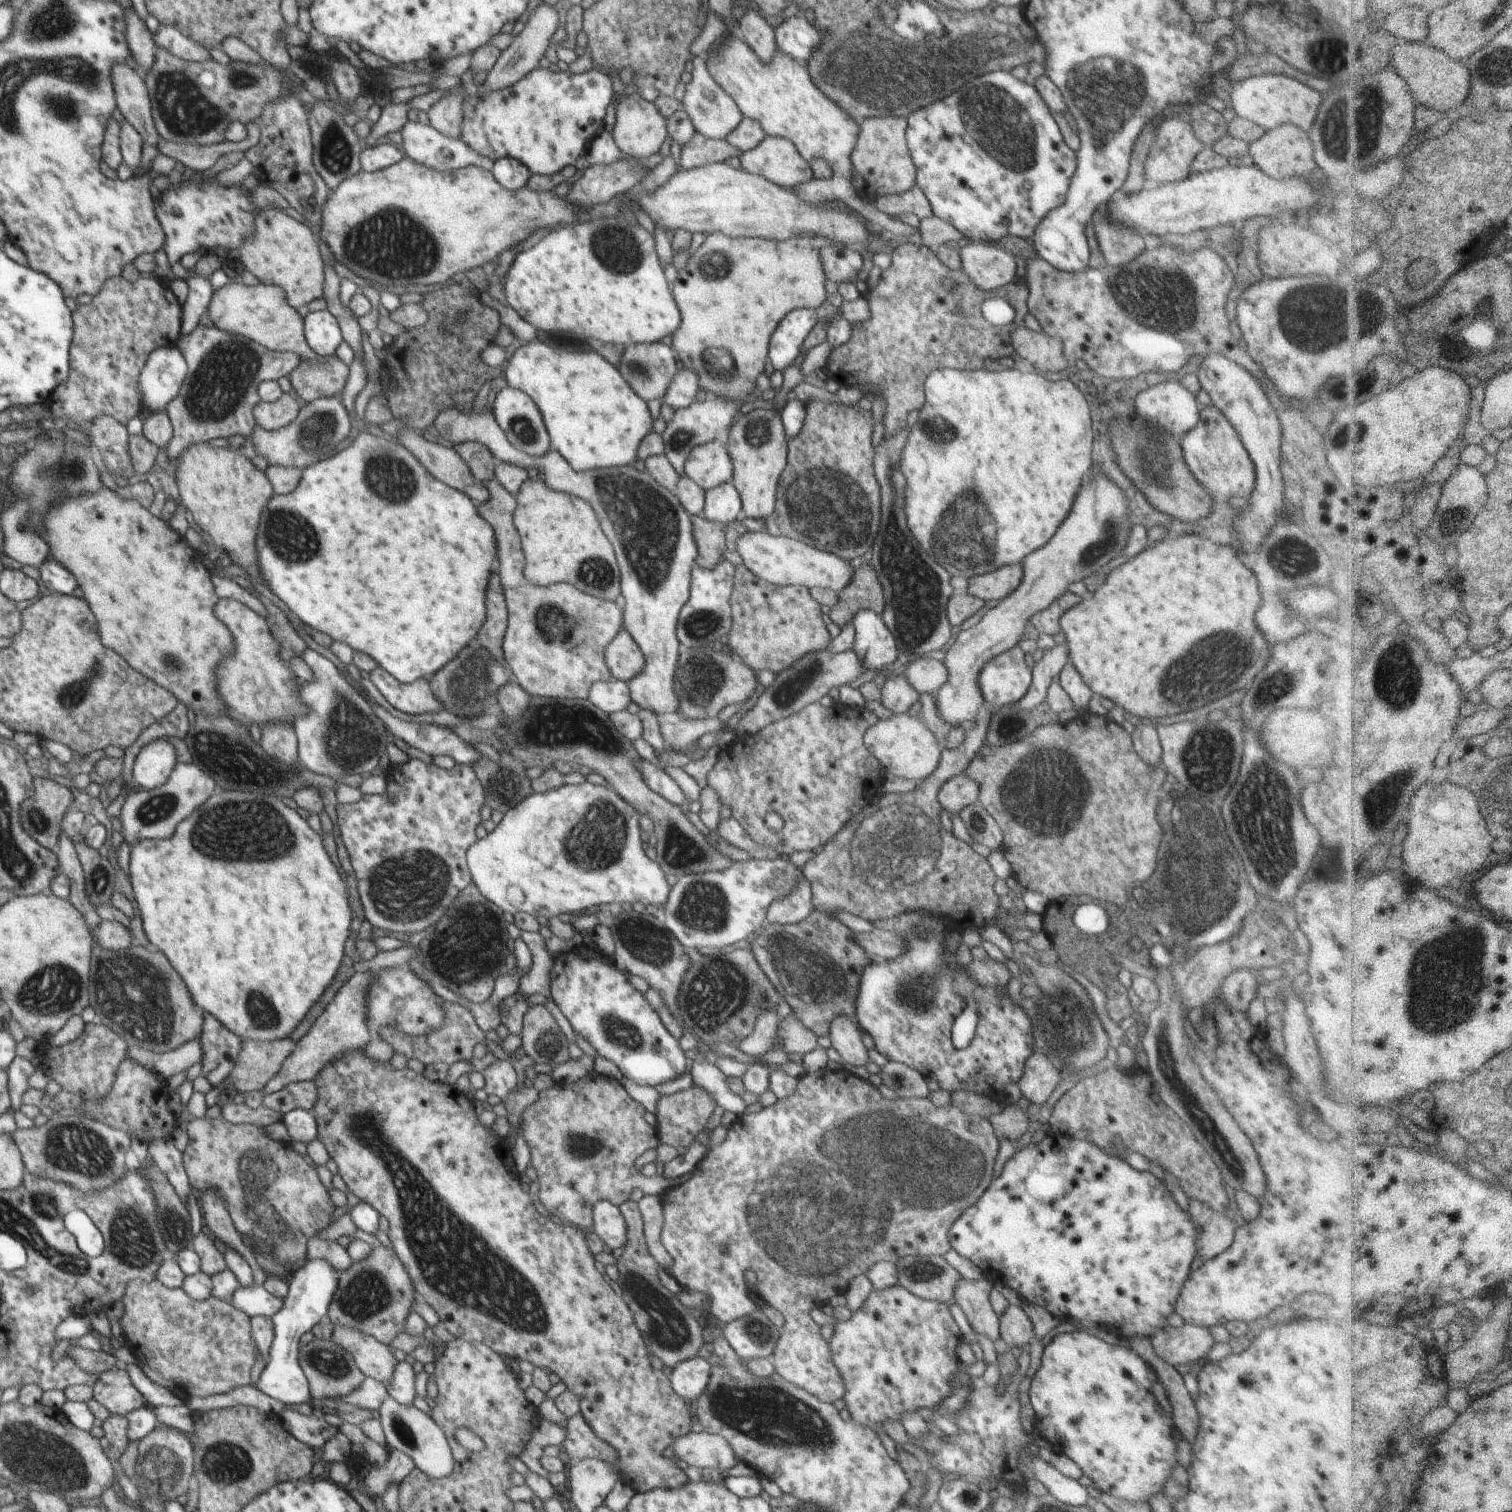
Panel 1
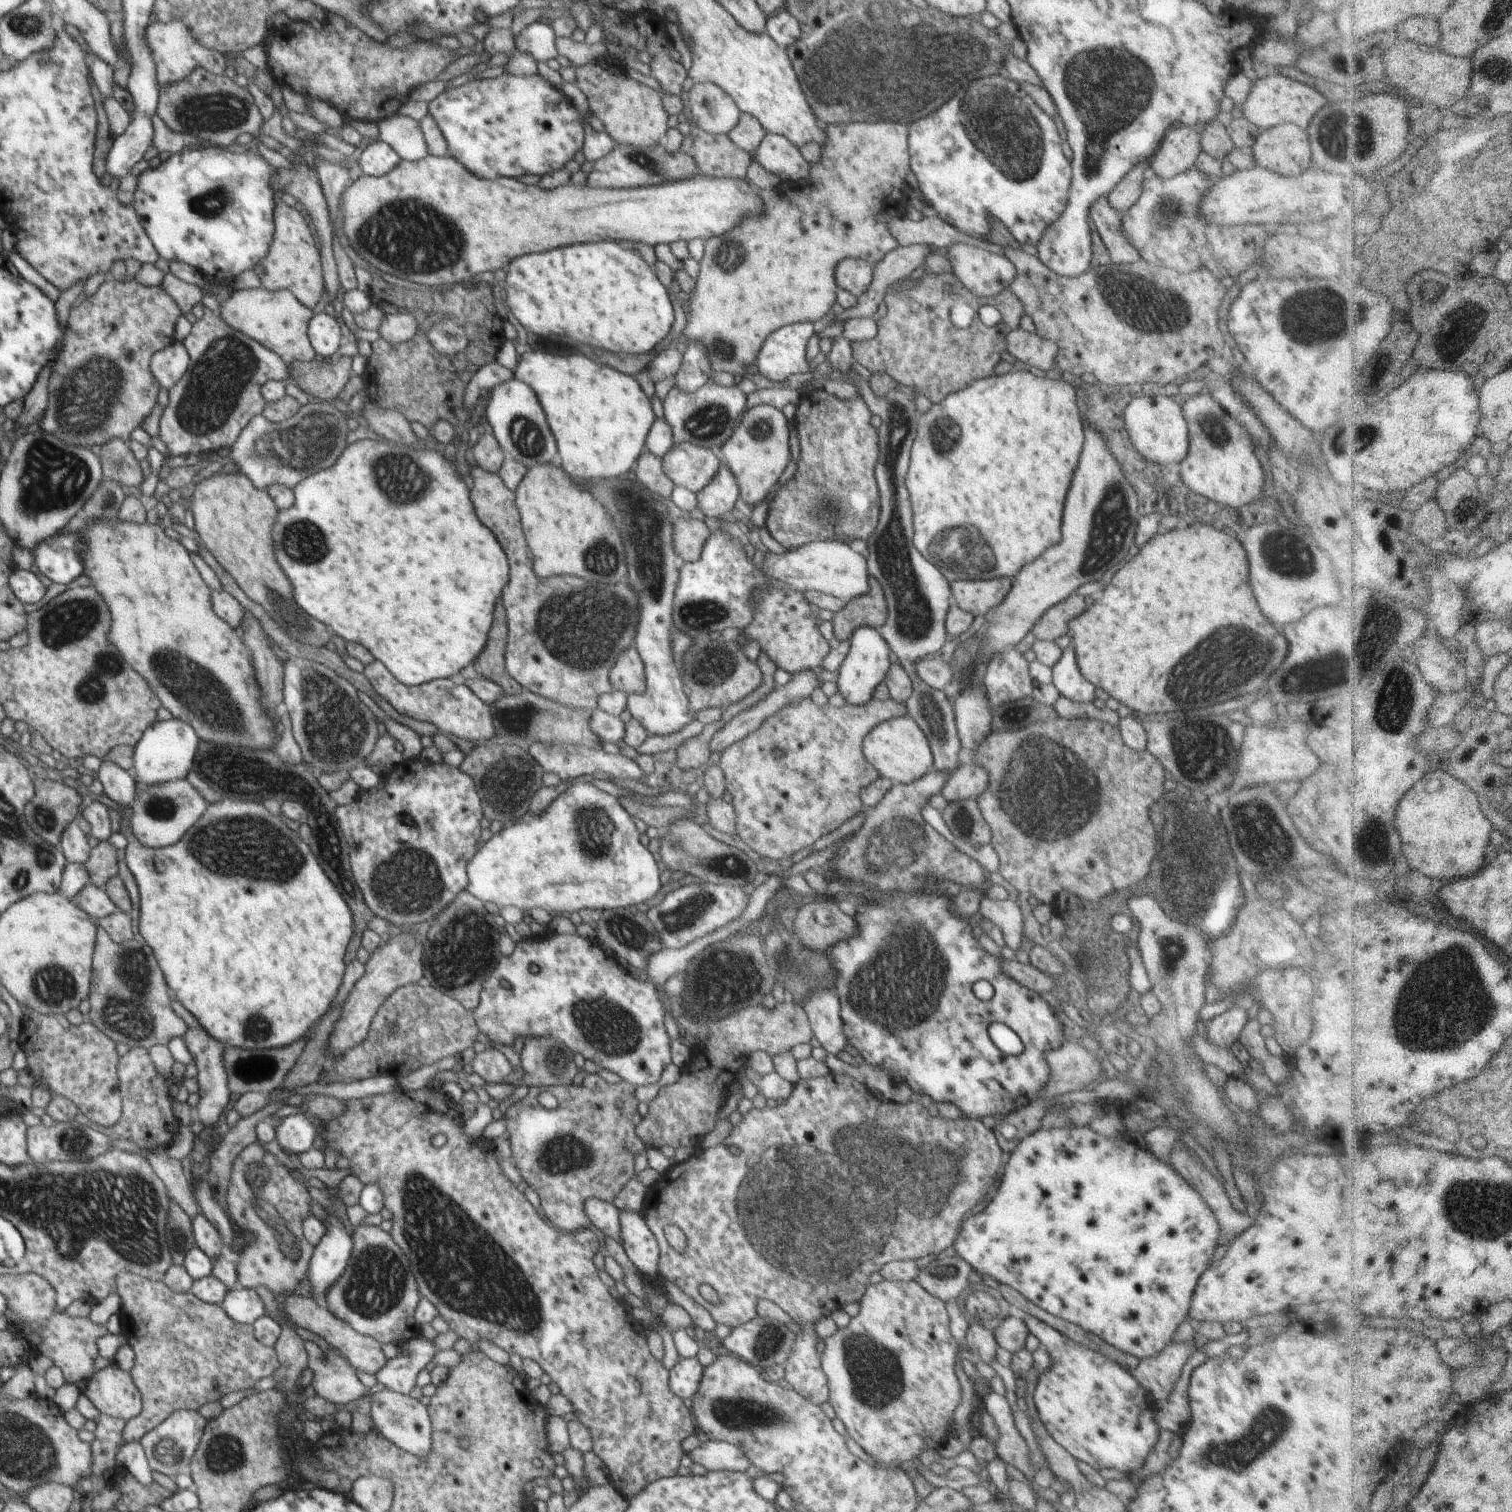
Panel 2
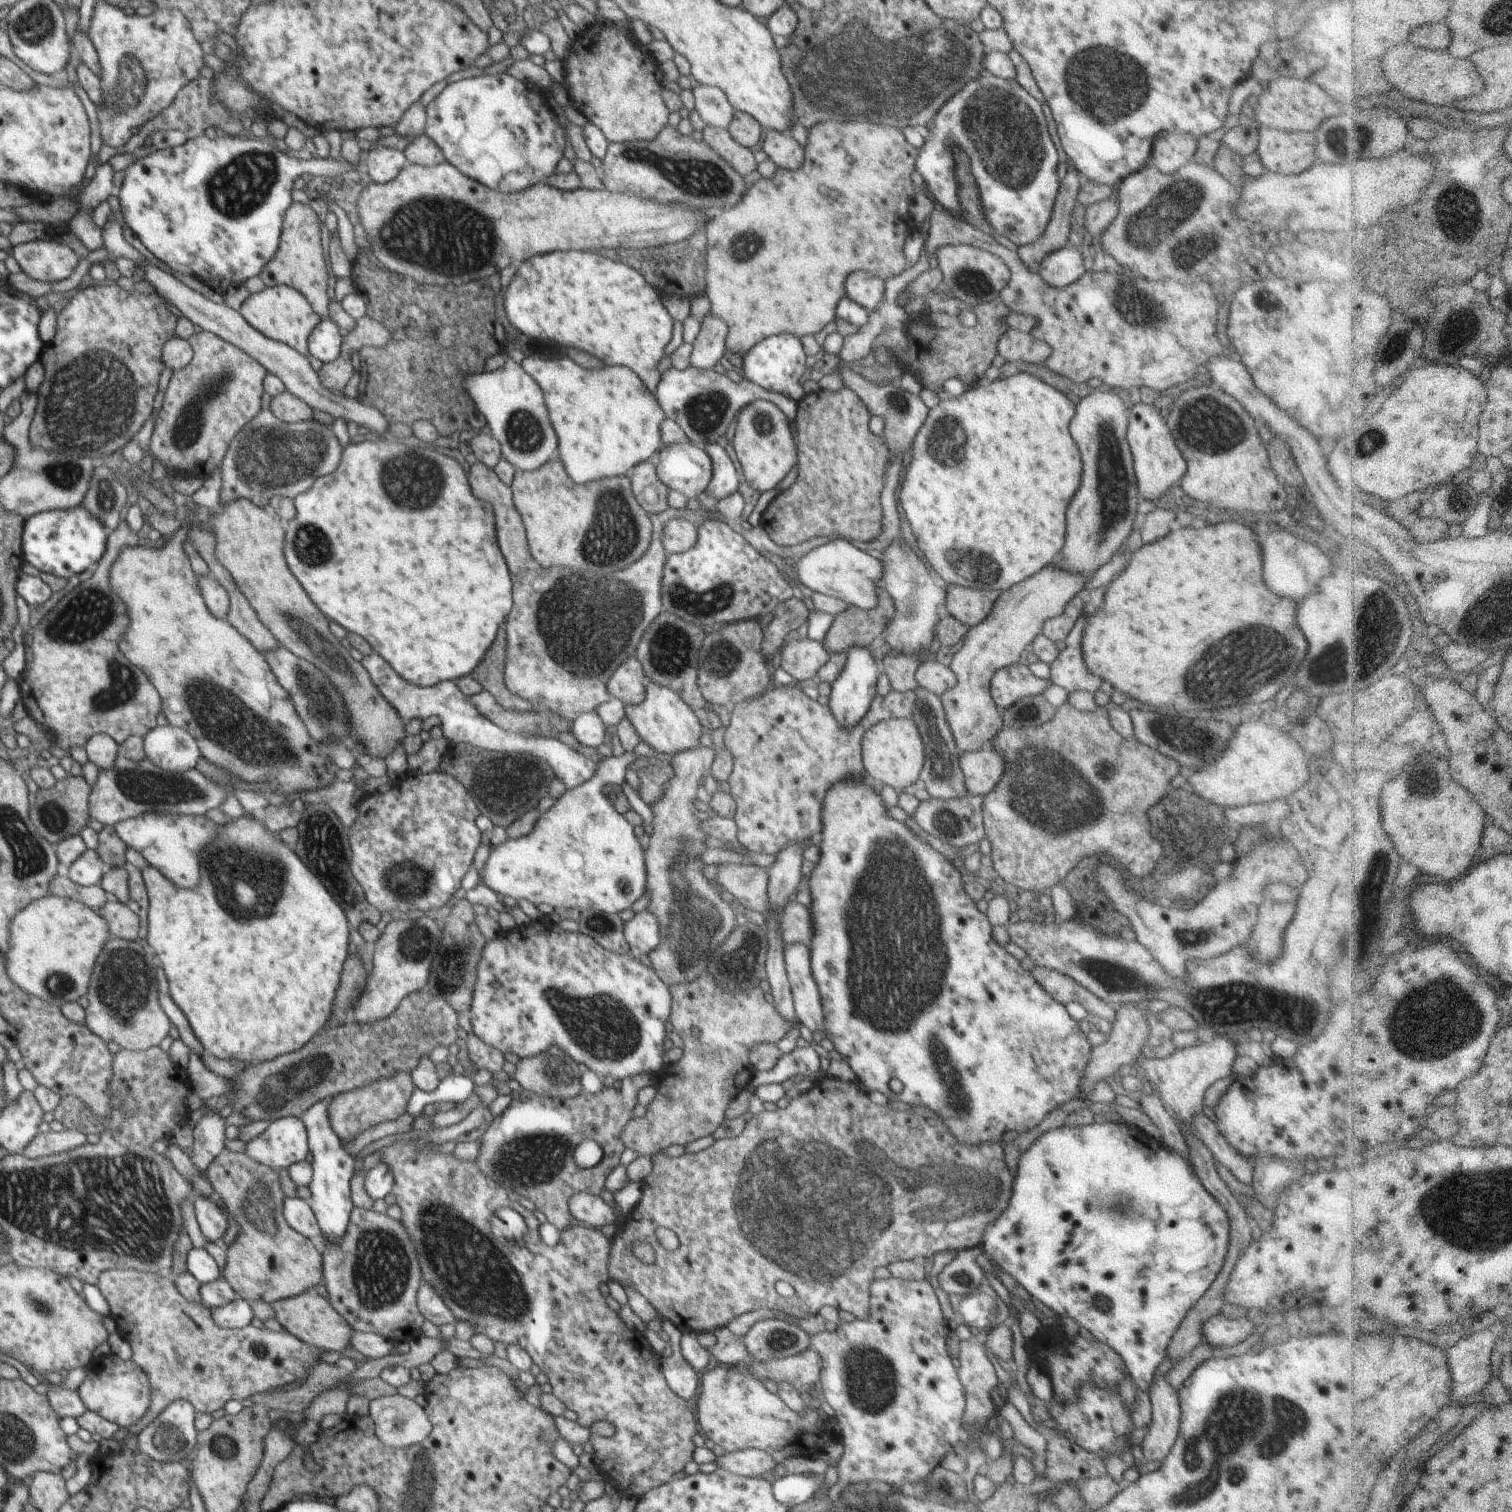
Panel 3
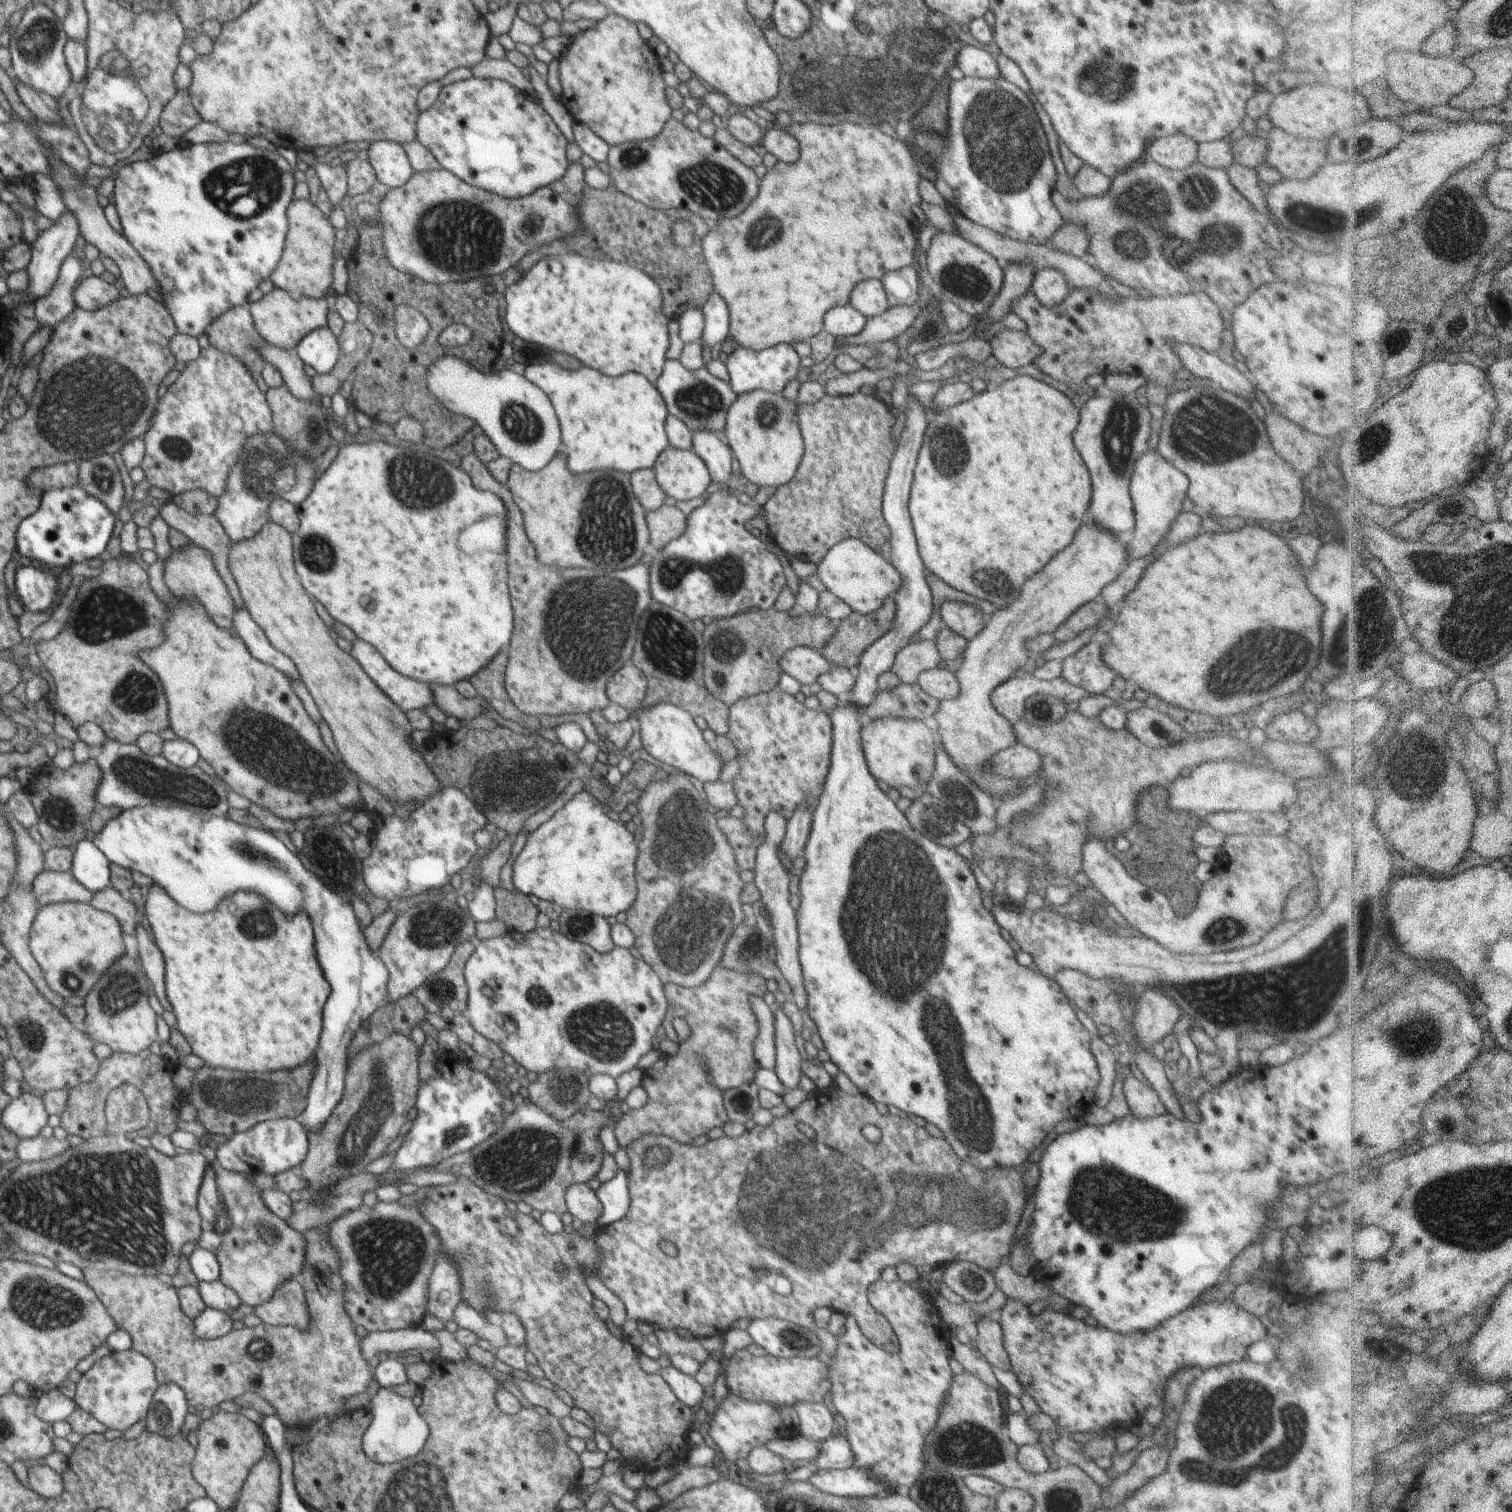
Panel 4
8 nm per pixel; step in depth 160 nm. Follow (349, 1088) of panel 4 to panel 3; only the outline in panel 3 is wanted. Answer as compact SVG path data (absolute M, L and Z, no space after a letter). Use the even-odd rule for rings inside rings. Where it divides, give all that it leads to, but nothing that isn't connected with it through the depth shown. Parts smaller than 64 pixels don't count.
M398 1071L391 1077L376 1079L372 1083L333 1097L327 1113L332 1130L340 1139L343 1148L347 1142L354 1140L364 1130L368 1130L368 1128L372 1128L376 1124L382 1124L382 1122L402 1117L406 1113L408 1100L410 1100L415 1088L411 1073Z

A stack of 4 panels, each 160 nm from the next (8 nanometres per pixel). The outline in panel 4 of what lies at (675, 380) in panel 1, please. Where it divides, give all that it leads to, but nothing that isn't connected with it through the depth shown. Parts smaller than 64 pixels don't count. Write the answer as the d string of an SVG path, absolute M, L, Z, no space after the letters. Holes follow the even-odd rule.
M714 288L701 309L705 322L702 340L712 348L729 335L729 310L726 301Z

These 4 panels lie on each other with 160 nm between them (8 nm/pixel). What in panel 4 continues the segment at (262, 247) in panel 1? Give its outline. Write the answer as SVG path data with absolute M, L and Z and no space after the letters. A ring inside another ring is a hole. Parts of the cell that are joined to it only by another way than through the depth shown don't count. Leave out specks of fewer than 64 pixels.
M293 198L288 205L288 232L278 266L269 274L275 287L285 290L295 299L306 297L321 299L328 295L332 286L332 269L335 262L334 244L336 234L334 227L310 199Z

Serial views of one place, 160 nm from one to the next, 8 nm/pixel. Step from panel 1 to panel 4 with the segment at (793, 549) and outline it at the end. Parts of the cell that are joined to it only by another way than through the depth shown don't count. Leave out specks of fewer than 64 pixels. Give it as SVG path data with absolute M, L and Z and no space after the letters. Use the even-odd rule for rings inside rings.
M845 538L837 542L817 564L817 576L826 588L840 600L851 606L852 612L874 613L884 601L901 588L901 574L876 550L870 548L862 539Z

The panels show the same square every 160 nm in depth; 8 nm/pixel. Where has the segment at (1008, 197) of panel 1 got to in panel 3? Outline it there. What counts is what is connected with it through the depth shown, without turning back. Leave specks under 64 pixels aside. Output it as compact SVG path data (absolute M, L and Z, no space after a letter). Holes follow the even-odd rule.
M979 74L965 82L938 111L936 120L922 131L925 143L918 148L915 169L925 180L924 191L936 204L952 214L963 217L966 214L957 194L955 164L950 151L952 145L961 146L966 158L970 158L970 174L974 175L974 186L978 186L982 212L990 228L1018 247L1042 236L1053 215L1054 201L1061 185L1056 174L1058 152L1048 133L1042 105L1014 79Z

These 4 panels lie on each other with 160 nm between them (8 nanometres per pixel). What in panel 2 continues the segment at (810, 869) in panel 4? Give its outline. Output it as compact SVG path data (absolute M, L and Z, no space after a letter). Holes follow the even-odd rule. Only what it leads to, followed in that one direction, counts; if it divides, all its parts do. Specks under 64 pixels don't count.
M862 626L850 635L850 648L841 667L835 674L836 685L832 690L840 692L846 703L857 707L866 704L873 697L876 686L885 680L891 663L888 658L889 646L880 636L878 629ZM928 877L923 885L922 892L918 892L918 894L910 894L910 896L890 894L890 896L884 896L884 898L878 898L877 900L867 899L866 905L860 905L852 913L852 918L857 924L857 935L845 941L838 941L827 951L827 960L835 970L833 988L836 988L834 992L839 996L841 1008L839 1015L843 1022L843 1031L848 1043L858 1050L860 1056L864 1057L866 1064L879 1066L887 1071L899 1074L912 1089L912 1092L921 1095L928 1094L936 1103L950 1102L950 1104L954 1104L963 1115L961 1118L980 1120L984 1116L993 1116L1000 1123L1002 1118L1009 1113L1020 1111L1031 1103L1045 1088L1050 1078L1050 1067L1046 1055L1066 1043L1065 1025L1058 1019L1058 1015L1054 1013L1052 1006L1044 996L1018 984L1018 981L1015 981L1003 971L1003 956L994 956L979 945L978 940L972 935L972 924L968 922L969 918L960 917L952 911L953 896L946 891L934 890L936 883L932 877ZM978 980L990 982L994 989L994 995L991 999L983 1001L974 995L974 986L978 986ZM992 1023L1005 1024L1020 1037L1024 1045L1022 1054L1007 1055L996 1048L987 1033L987 1028Z

